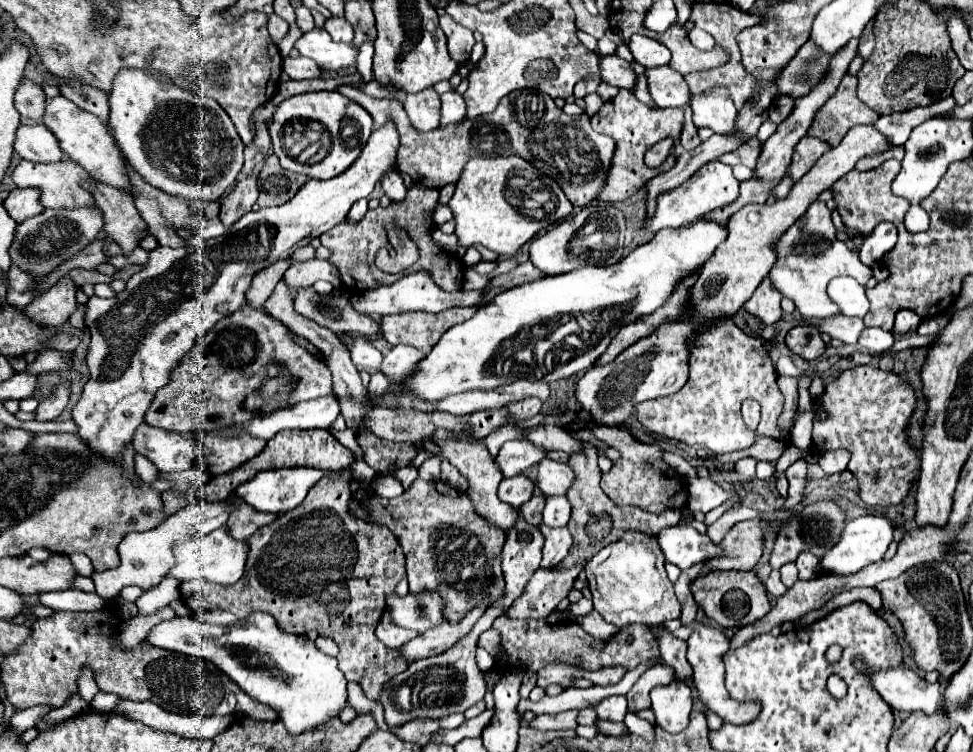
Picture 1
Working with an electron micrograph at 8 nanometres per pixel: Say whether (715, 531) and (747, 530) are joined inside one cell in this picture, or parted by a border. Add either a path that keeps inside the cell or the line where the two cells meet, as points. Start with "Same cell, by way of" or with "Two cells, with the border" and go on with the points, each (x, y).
Two cells, with the border (720, 544), (722, 539), (728, 534), (728, 531), (736, 523), (760, 518)

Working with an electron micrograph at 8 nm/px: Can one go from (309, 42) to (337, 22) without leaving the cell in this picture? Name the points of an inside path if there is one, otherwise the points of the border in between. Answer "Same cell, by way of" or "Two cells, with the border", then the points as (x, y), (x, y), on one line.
Two cells, with the border (324, 28), (330, 34), (330, 37), (332, 37), (333, 40), (342, 43), (353, 43)

